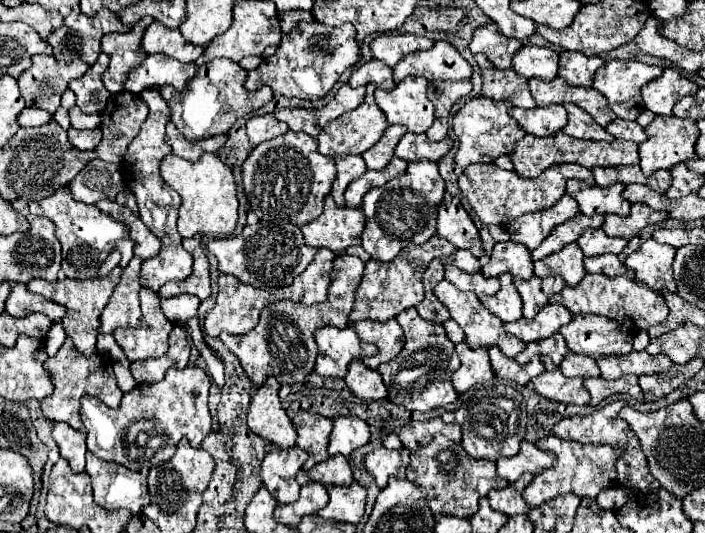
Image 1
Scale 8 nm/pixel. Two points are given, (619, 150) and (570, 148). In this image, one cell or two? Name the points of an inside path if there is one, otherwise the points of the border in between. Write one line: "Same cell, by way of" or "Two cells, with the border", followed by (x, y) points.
Same cell, by way of (594, 147)

